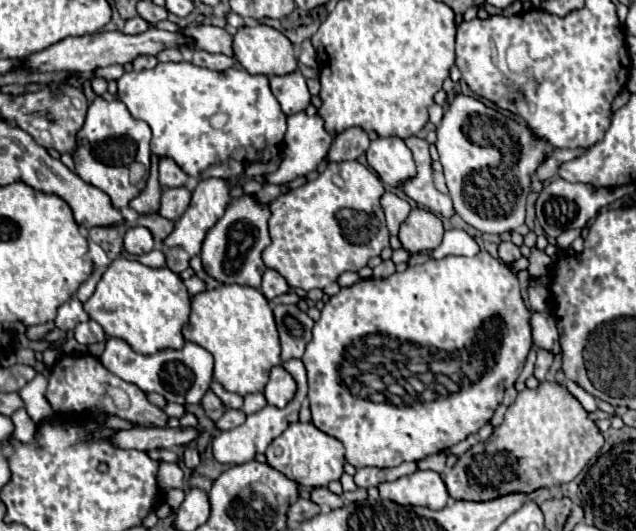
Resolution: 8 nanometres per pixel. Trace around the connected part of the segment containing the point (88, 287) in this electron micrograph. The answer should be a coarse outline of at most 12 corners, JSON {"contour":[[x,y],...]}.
{"contour":[[95,268],[90,278],[79,287],[77,297],[82,303],[93,294],[103,268]]}

